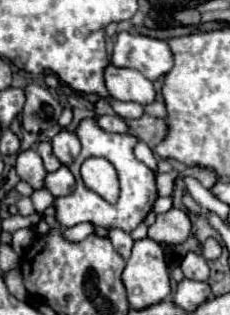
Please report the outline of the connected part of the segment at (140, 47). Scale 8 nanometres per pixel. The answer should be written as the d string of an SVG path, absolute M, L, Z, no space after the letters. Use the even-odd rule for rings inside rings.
M120 32L116 36L112 64L116 68L134 68L154 82L172 70L174 58L166 40Z

